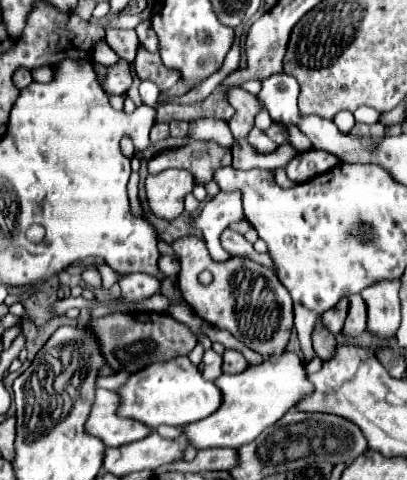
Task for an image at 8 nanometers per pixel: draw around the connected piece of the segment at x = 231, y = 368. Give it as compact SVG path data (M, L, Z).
M225 350L223 354L223 372L225 374L237 374L247 368L247 360L239 350Z

